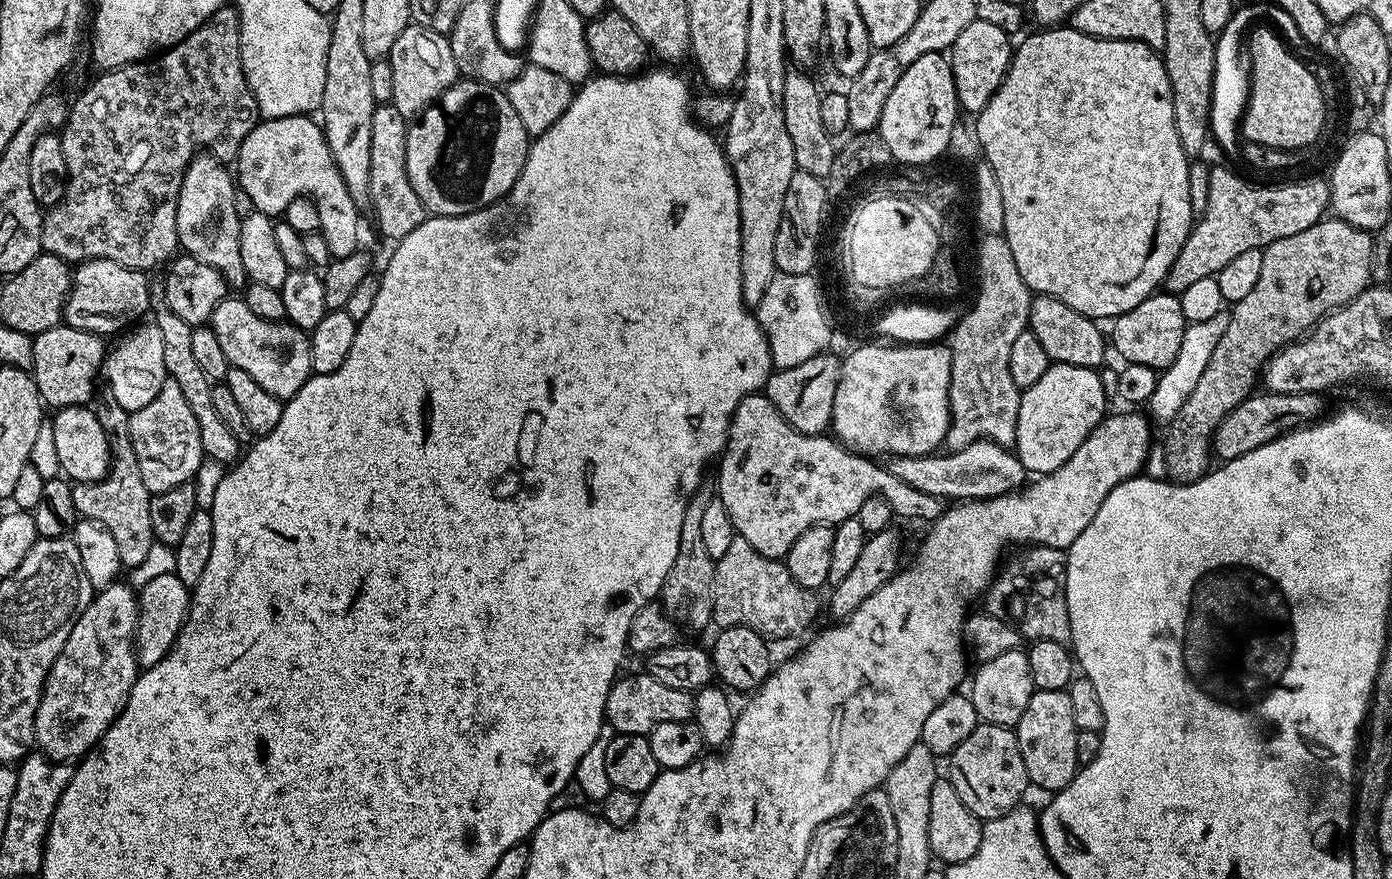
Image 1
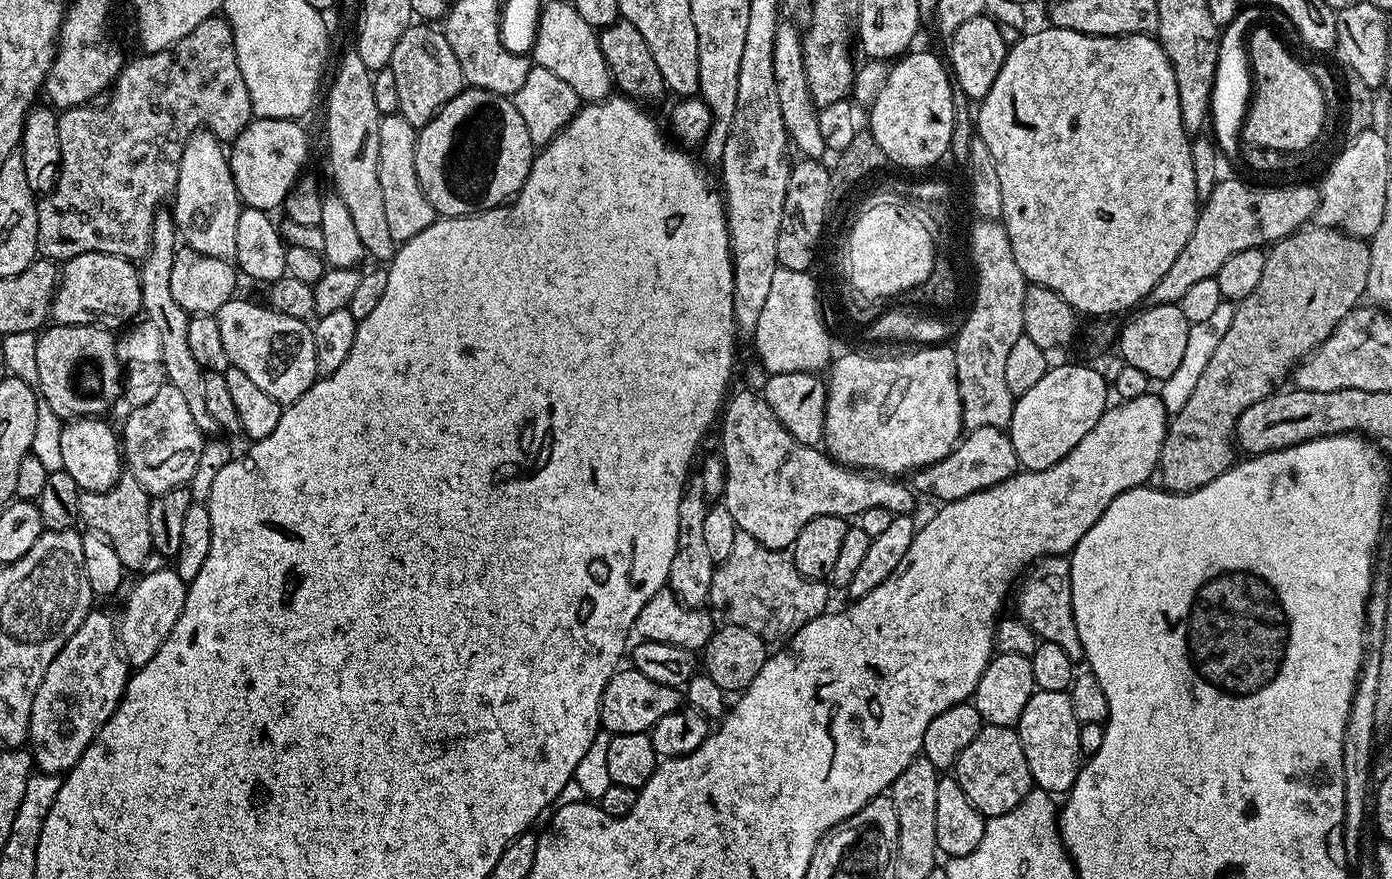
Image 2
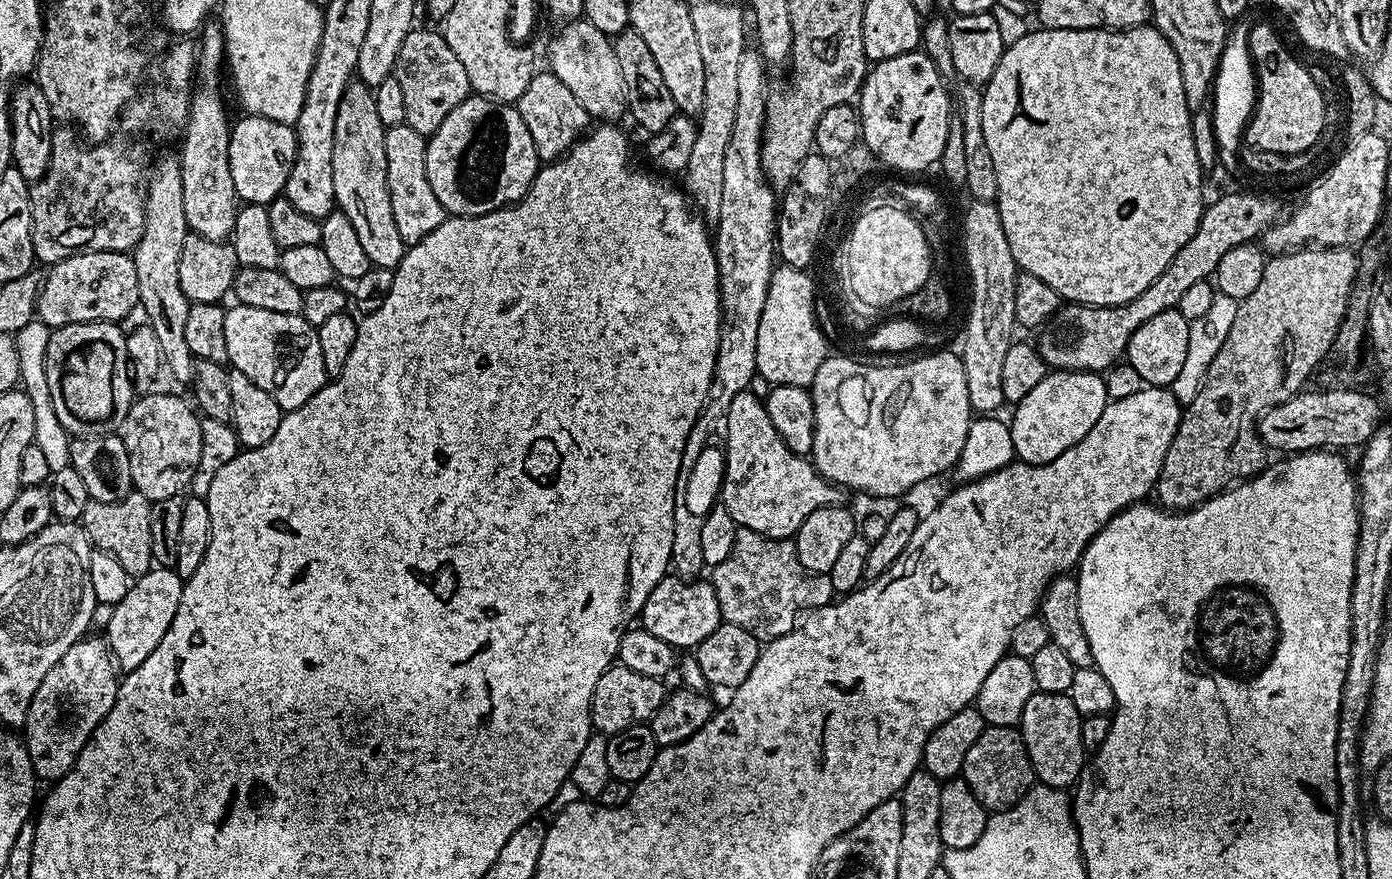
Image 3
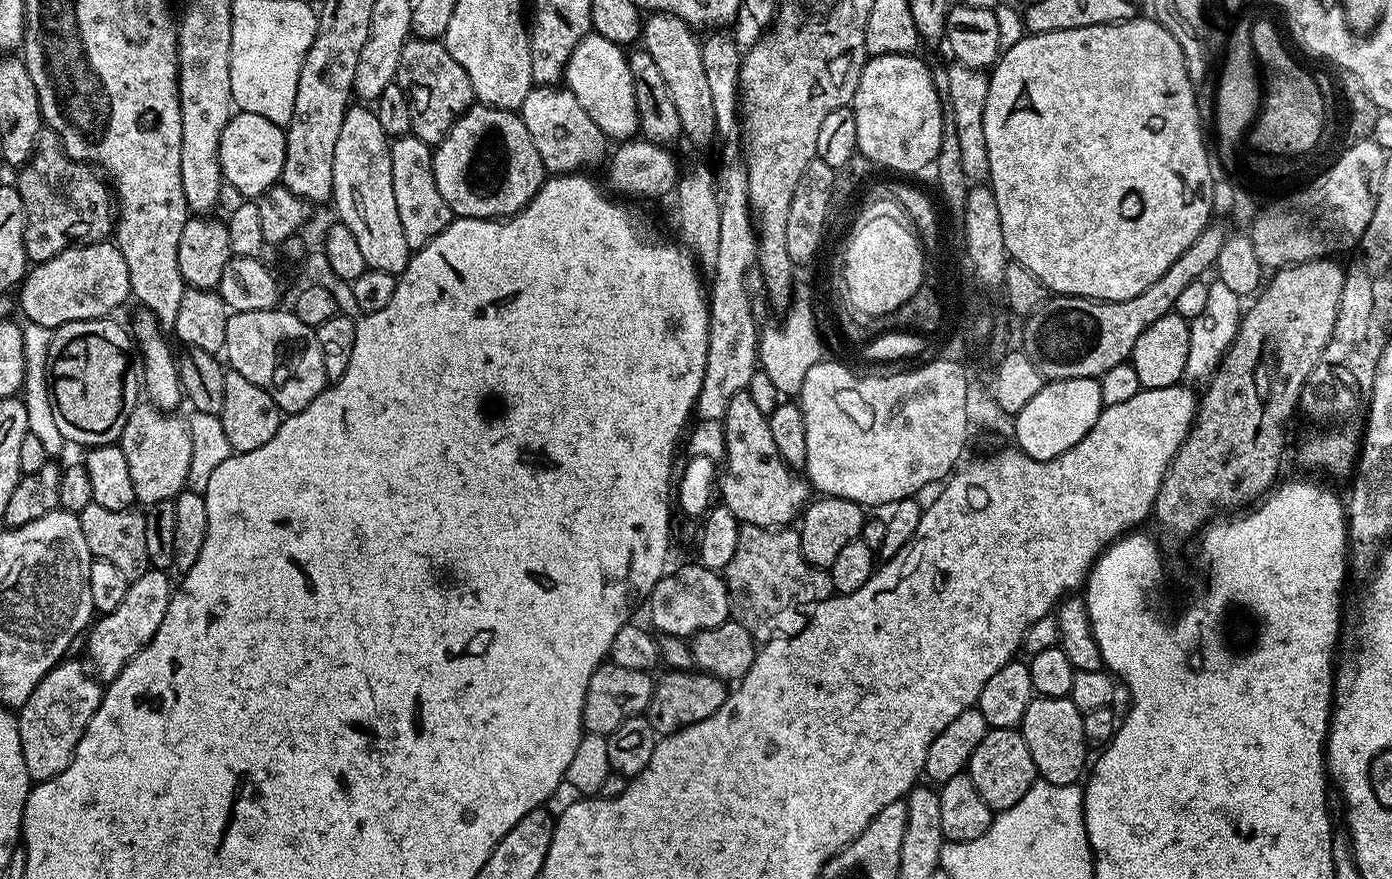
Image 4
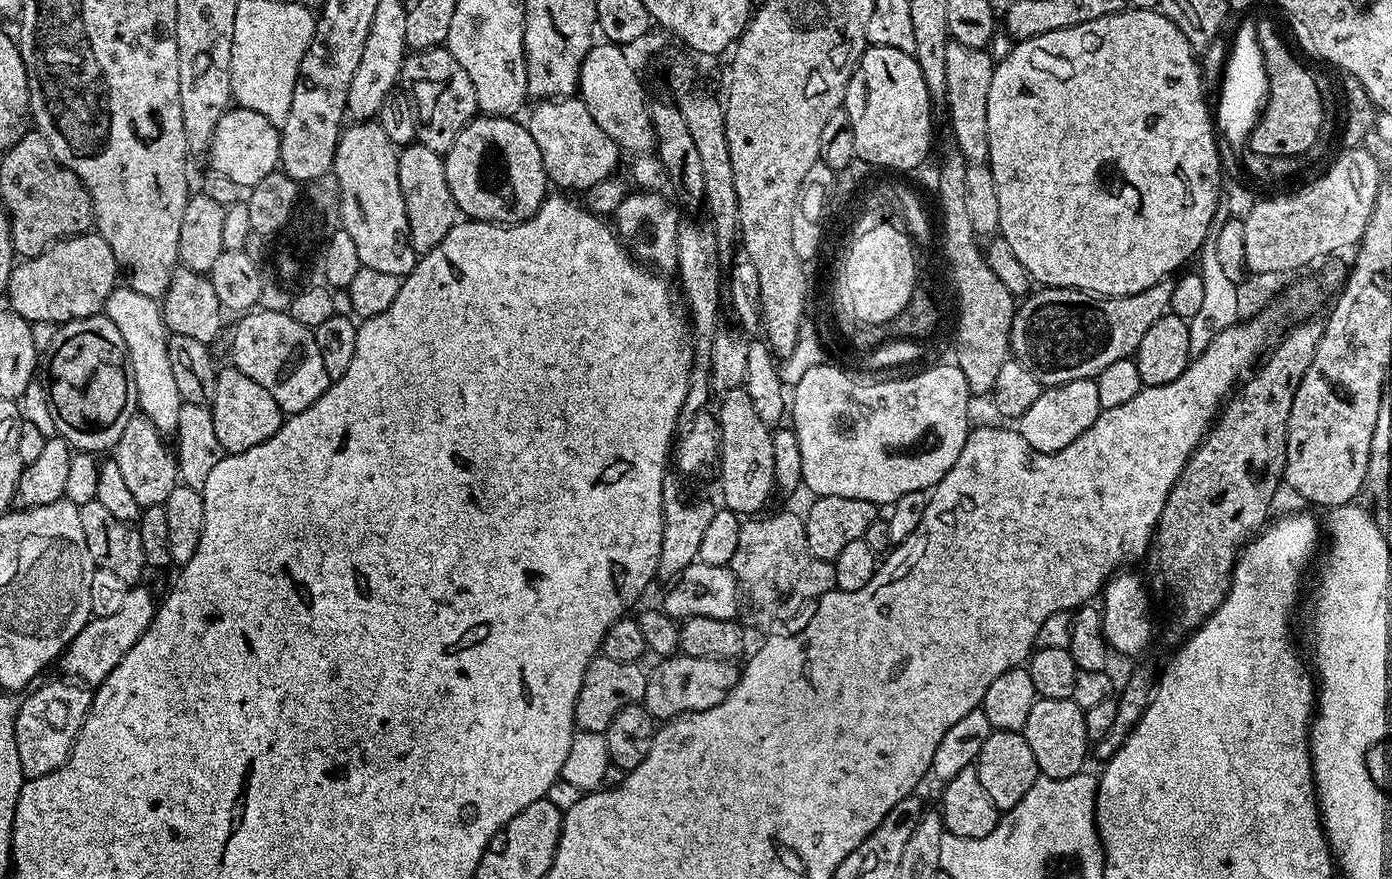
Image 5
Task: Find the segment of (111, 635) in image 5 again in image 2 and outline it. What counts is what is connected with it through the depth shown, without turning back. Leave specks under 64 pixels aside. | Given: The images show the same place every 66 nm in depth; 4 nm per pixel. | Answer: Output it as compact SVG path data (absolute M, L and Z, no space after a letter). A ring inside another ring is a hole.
M175 567L147 572L133 586L132 593L124 604L124 613L118 616L118 643L124 659L133 669L146 666L146 662L158 654L162 642L170 638L170 630L174 630L174 622L178 622L178 614L182 614L188 593L188 585L182 578L178 578Z

